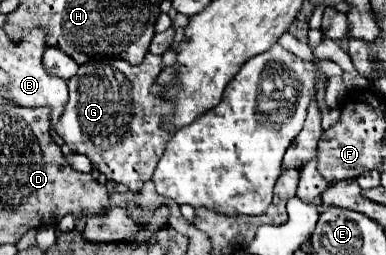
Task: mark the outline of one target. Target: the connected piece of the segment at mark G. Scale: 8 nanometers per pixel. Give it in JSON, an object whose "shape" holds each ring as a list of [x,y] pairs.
{"shape":[[[147,53],[139,65],[131,65],[119,57],[95,57],[83,65],[79,65],[77,75],[69,79],[69,105],[65,105],[65,113],[57,123],[59,137],[69,145],[71,151],[85,155],[93,169],[105,175],[109,181],[123,183],[131,193],[139,193],[143,183],[151,179],[157,161],[163,155],[167,141],[175,135],[173,125],[173,101],[165,101],[151,93],[151,85],[155,85],[159,73],[163,71],[163,57]]]}

